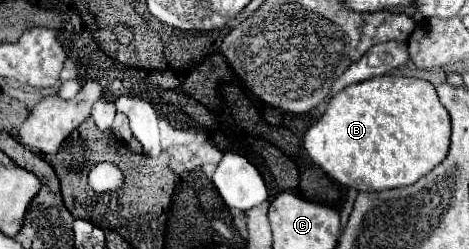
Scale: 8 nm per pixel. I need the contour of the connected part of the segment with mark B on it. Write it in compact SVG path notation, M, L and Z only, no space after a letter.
M392 74L376 76L338 92L338 96L328 102L322 118L304 134L304 148L316 166L348 188L358 192L402 188L418 182L446 158L450 150L450 114L440 104L436 88L430 82Z

